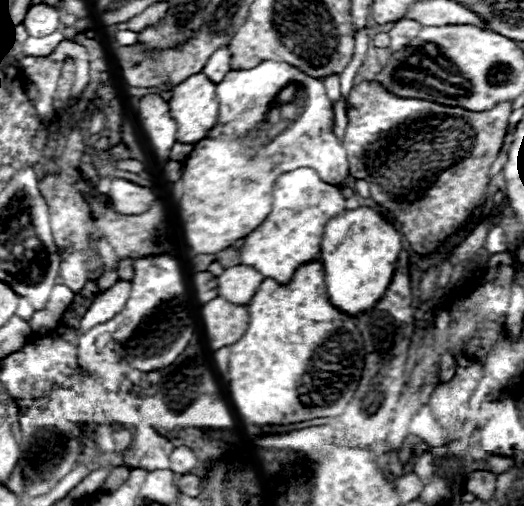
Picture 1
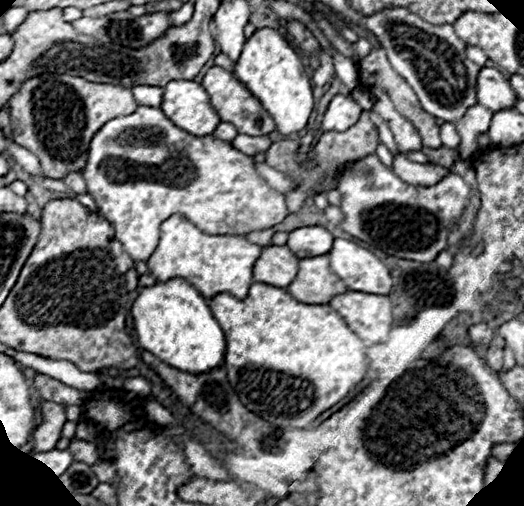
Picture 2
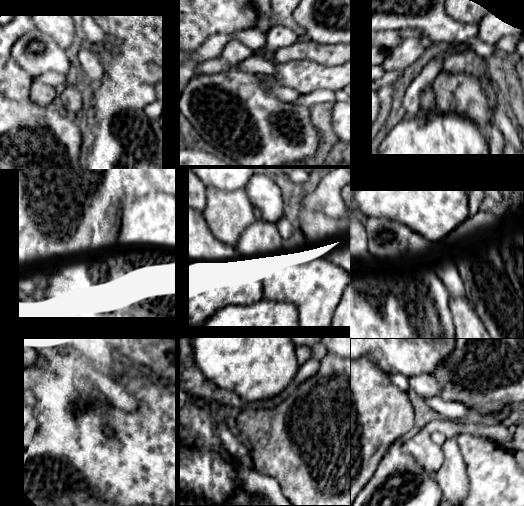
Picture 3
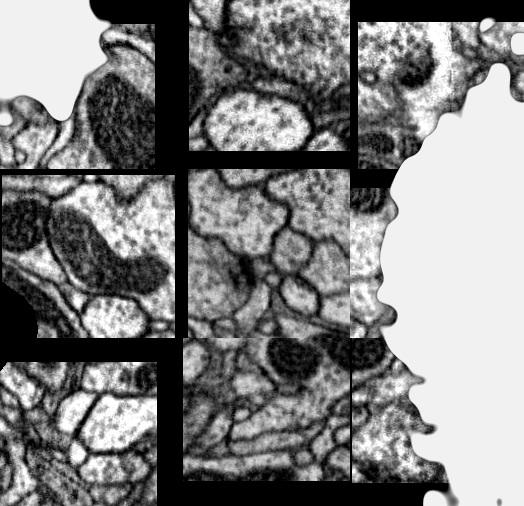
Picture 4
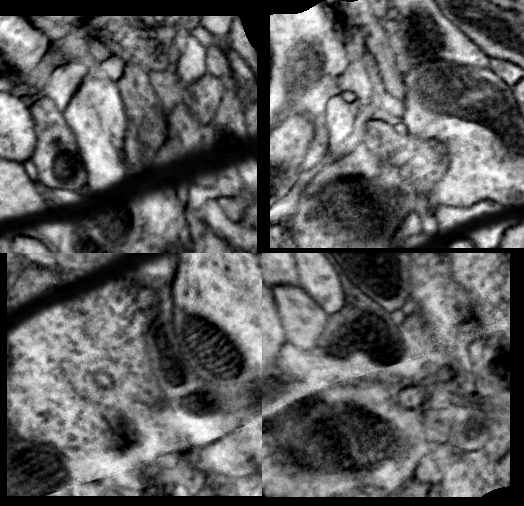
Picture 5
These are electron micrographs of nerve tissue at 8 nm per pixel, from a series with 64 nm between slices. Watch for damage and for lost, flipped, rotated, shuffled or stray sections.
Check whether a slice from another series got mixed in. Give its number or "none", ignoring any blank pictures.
none

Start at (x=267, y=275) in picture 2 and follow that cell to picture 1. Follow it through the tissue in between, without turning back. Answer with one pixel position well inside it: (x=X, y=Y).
(x=236, y=285)

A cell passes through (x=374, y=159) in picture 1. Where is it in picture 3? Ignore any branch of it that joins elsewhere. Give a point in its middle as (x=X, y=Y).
(x=323, y=447)

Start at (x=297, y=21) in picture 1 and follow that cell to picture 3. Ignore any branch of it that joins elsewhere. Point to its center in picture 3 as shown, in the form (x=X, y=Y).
(x=488, y=370)

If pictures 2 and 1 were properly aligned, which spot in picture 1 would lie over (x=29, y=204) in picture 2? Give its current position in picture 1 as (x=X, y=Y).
(x=384, y=59)

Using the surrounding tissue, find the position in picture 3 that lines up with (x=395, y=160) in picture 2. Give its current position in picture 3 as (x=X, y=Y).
(x=286, y=94)

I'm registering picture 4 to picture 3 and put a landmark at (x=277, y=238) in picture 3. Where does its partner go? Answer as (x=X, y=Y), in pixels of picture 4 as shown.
(x=280, y=267)

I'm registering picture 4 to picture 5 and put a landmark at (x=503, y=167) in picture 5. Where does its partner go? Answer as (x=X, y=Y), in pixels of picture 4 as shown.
(x=158, y=258)

